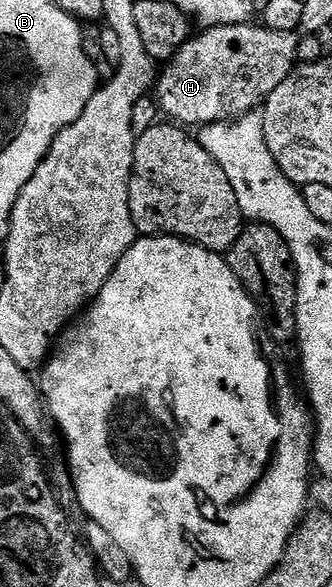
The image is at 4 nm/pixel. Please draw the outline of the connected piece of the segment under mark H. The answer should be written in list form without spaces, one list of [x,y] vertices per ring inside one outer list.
[[[258,23],[218,25],[205,28],[202,34],[191,36],[176,55],[165,62],[156,81],[156,100],[159,110],[179,126],[201,127],[218,121],[237,119],[257,110],[291,73],[297,64],[299,36],[293,32],[272,31]]]

